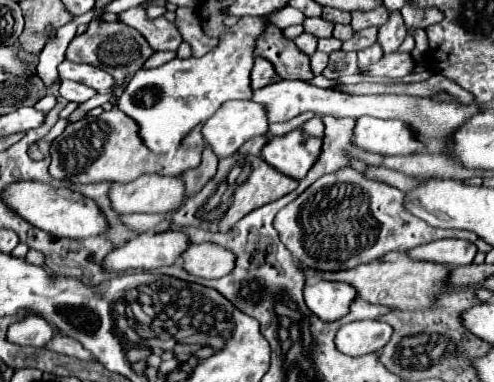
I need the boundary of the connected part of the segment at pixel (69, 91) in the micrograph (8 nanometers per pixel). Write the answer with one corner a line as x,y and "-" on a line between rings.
62,80
62,86
60,86
60,94
70,100
70,102
86,102
90,100
94,94
98,94
96,90
90,90
88,86
82,86
78,82
72,82
72,80

